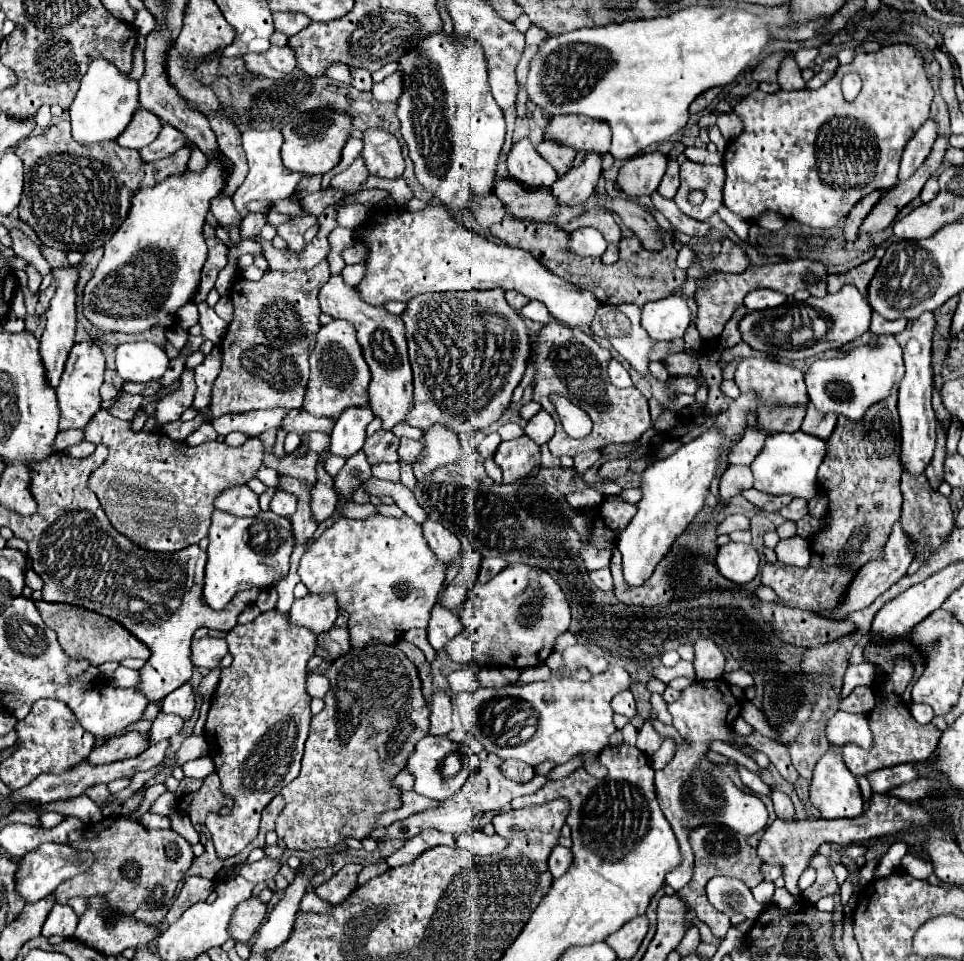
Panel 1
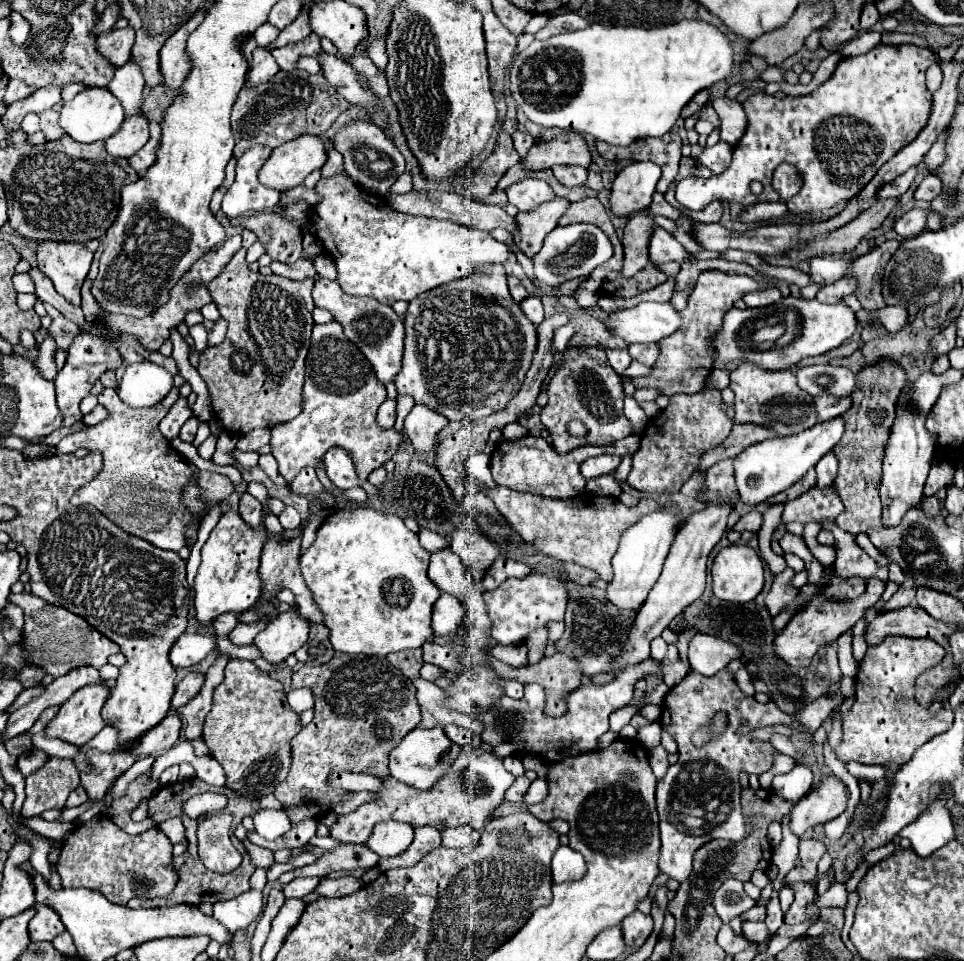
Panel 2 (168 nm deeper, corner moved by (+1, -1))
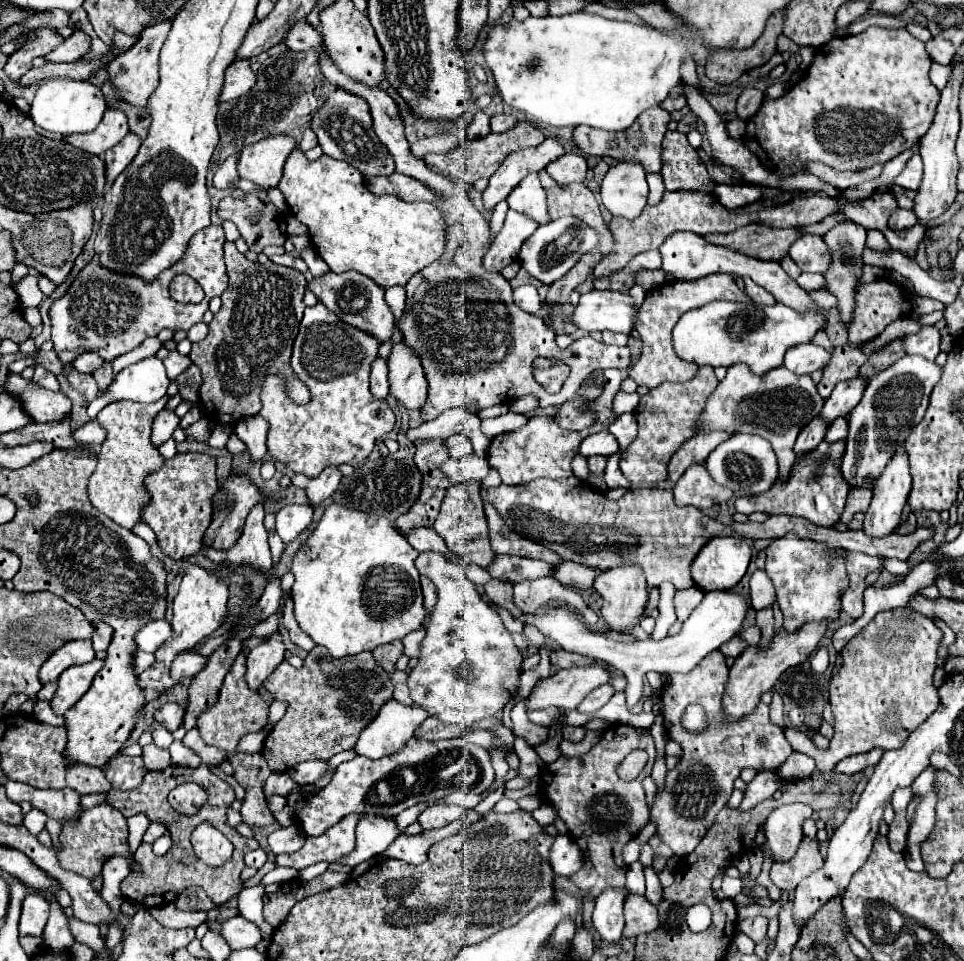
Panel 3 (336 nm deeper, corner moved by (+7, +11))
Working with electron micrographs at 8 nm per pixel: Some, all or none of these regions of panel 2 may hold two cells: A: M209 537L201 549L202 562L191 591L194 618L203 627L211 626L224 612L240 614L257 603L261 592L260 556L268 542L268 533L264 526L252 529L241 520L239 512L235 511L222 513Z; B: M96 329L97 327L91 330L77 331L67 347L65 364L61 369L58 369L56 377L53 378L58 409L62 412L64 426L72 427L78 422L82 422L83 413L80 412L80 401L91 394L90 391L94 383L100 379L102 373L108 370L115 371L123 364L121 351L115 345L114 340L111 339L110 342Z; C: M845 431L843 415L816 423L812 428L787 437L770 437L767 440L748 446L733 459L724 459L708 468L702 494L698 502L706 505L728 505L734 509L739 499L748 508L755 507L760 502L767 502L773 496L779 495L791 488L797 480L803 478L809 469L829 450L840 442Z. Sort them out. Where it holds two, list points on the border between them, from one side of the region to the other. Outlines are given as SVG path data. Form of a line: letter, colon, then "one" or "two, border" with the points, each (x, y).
A: one
B: one
C: two, border (733, 459), (732, 474), (739, 498)

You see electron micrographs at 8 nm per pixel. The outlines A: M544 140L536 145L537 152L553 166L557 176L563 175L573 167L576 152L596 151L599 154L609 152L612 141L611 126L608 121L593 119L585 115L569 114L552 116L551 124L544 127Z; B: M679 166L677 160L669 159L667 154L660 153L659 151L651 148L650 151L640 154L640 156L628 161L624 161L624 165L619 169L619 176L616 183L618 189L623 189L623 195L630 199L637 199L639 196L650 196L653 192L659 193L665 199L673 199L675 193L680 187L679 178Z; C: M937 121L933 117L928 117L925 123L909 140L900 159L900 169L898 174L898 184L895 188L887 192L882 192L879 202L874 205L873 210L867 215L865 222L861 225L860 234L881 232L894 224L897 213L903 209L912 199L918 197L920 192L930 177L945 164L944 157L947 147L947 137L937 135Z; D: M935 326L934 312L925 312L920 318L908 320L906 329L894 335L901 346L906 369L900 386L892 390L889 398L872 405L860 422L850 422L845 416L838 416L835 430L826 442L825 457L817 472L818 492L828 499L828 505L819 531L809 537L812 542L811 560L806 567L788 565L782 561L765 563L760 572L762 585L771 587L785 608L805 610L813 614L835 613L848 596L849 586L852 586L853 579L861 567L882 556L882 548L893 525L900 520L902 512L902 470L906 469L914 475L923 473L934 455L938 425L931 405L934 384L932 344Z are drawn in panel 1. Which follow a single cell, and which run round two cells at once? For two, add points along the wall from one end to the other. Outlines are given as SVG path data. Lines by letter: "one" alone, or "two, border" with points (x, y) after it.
A: two, border (544, 138), (549, 137), (563, 142), (569, 145), (575, 152)
B: two, border (669, 159), (664, 174), (656, 186), (656, 191)
C: two, border (938, 137), (923, 162), (909, 176), (898, 182)
D: two, border (897, 389), (900, 460), (903, 468)

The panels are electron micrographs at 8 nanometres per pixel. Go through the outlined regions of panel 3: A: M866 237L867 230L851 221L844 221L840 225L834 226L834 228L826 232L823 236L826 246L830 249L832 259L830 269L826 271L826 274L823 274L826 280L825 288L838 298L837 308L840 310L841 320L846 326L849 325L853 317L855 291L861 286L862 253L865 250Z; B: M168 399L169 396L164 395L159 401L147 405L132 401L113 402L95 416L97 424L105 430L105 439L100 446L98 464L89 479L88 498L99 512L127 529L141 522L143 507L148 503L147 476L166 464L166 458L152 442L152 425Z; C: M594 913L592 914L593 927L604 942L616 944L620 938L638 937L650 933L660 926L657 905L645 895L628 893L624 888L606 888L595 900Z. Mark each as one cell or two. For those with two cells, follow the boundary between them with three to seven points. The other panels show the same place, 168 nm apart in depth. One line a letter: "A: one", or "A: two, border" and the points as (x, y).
A: one
B: one
C: two, border (629, 893), (623, 899), (622, 904), (624, 916), (623, 935)

